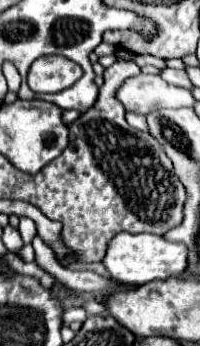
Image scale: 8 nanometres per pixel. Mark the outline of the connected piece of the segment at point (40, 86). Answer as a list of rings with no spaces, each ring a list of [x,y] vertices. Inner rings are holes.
[[[42,56],[28,70],[28,86],[34,92],[60,92],[82,76],[82,68],[64,56]]]

